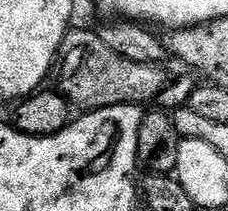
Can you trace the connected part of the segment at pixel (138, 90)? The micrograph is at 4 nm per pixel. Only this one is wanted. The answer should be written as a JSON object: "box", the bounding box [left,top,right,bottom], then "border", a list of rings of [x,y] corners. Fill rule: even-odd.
{"box":[55,28,171,111],"border":[[[70,28],[65,34],[61,49],[57,52],[55,62],[55,78],[60,92],[69,98],[78,110],[88,111],[115,107],[116,105],[136,105],[156,102],[171,77],[161,70],[160,64],[148,65],[137,63],[111,51],[107,43],[103,43],[100,32],[92,33],[89,29]]]}

